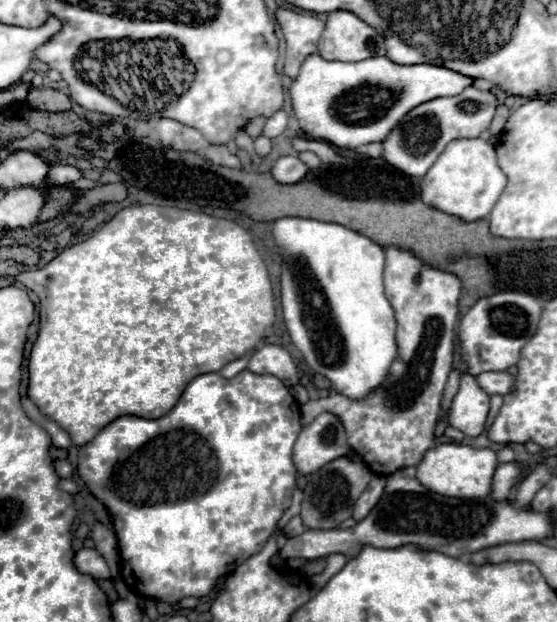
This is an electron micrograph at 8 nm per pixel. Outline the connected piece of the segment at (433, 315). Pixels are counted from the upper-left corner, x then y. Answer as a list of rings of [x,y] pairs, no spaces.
[[[386,248],[384,294],[394,308],[398,324],[398,358],[390,376],[364,400],[350,400],[342,394],[310,400],[302,406],[300,418],[300,424],[306,426],[320,412],[336,412],[348,432],[348,444],[378,476],[390,476],[400,468],[416,466],[424,452],[434,446],[440,398],[454,362],[460,280],[454,274],[422,264],[410,252]]]

